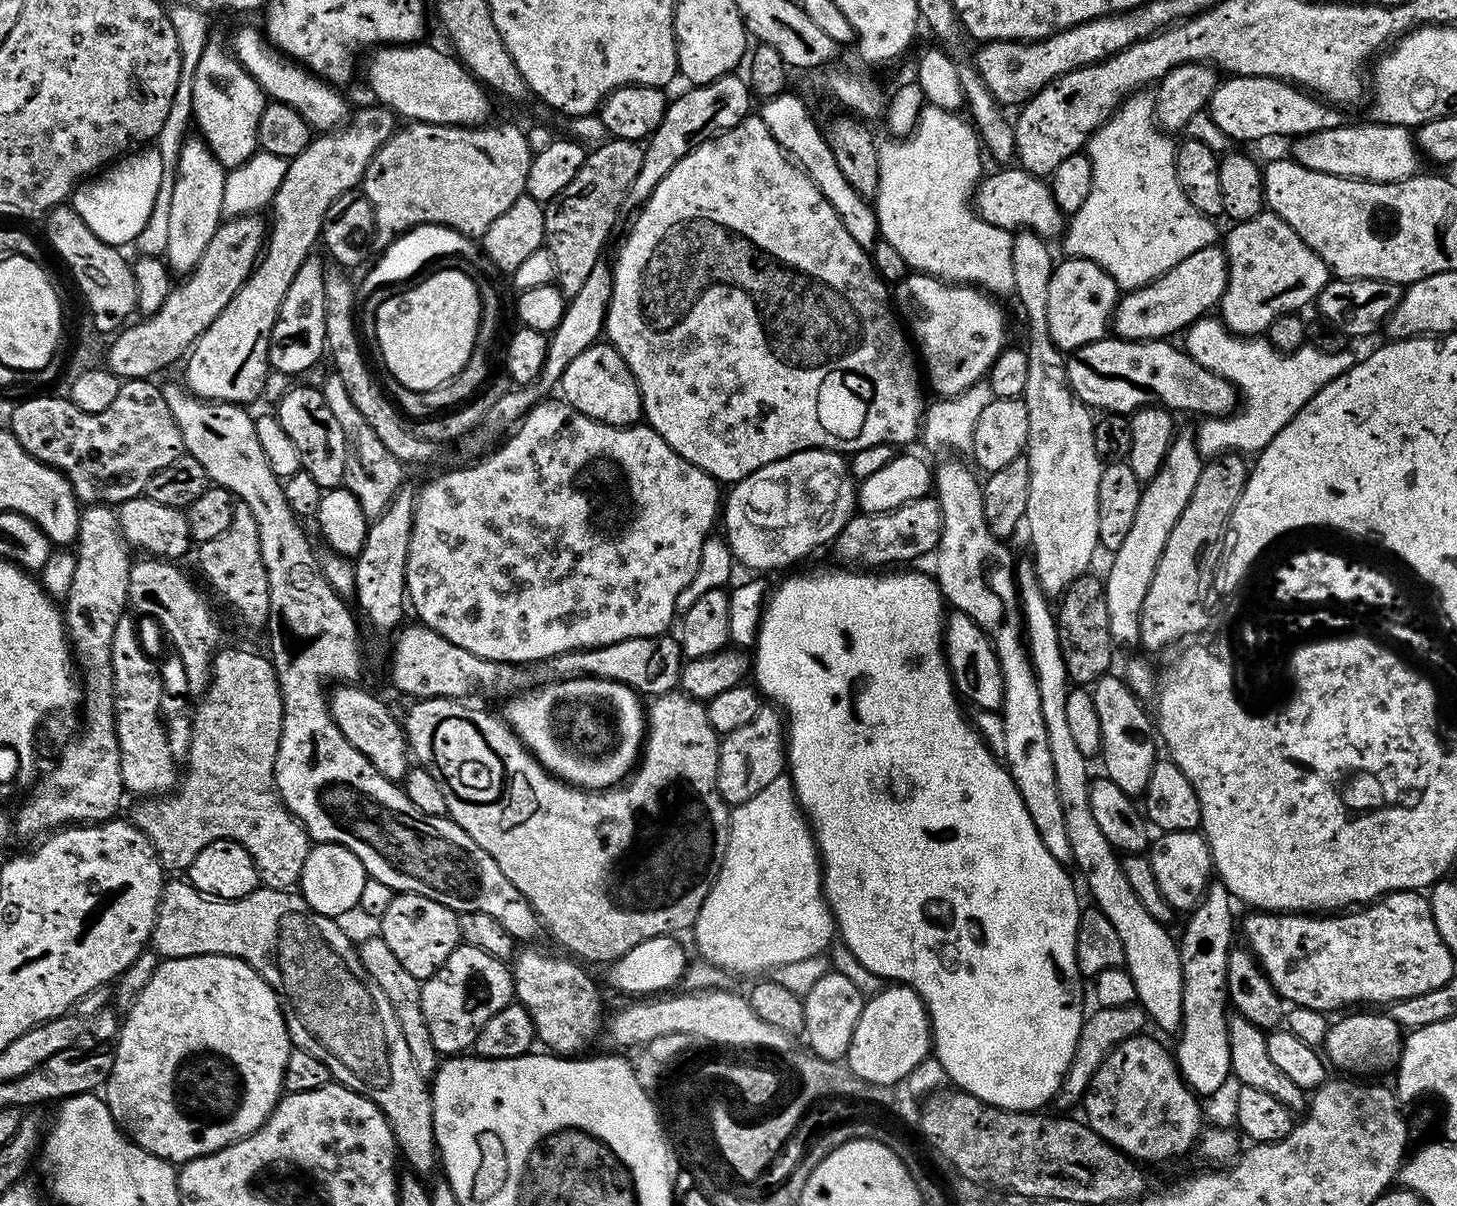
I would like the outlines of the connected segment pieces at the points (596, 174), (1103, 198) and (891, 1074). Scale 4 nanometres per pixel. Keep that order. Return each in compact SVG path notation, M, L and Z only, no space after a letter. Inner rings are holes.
M609 138L595 145L585 155L582 170L578 170L573 180L544 205L544 247L554 258L554 283L565 298L576 296L586 283L590 270L601 263L604 243L616 224L620 207L625 207L630 186L634 186L634 178L638 178L638 166L642 166L643 153L644 144L635 140Z
M1137 90L1124 97L1120 107L1116 109L1115 116L1110 117L1105 124L1101 124L1086 145L1086 155L1092 163L1092 185L1086 202L1070 216L1070 228L1076 231L1076 249L1074 249L1074 252L1075 255L1081 256L1084 260L1102 266L1102 270L1106 270L1106 274L1110 274L1110 278L1114 278L1117 288L1124 292L1132 292L1135 288L1141 288L1144 284L1149 284L1150 281L1158 279L1174 266L1178 266L1178 262L1182 262L1182 258L1190 258L1190 254L1194 254L1194 250L1204 248L1207 244L1216 244L1218 240L1218 236L1216 238L1216 228L1212 225L1215 223L1198 210L1194 210L1194 206L1190 206L1190 198L1186 198L1186 194L1182 194L1182 186L1178 186L1178 178L1174 170L1176 144L1168 136L1171 135L1162 130L1156 122L1156 106L1153 93L1148 90Z
M896 982L865 999L858 1026L854 1026L846 1063L849 1070L866 1082L896 1086L930 1056L931 1048L932 1030L924 1001L913 988Z

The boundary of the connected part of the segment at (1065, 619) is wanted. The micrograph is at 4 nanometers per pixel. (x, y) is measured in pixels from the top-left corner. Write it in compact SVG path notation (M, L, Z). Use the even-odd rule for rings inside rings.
M1085 574L1074 578L1059 597L1056 628L1060 639L1062 658L1066 662L1068 679L1076 686L1091 686L1109 675L1114 641L1110 634L1110 614L1106 610L1104 581L1098 575Z

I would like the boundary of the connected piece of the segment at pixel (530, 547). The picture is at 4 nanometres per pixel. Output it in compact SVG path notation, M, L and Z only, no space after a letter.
M556 398L545 399L539 404L535 404L532 409L524 415L520 421L516 432L497 452L489 454L485 460L480 460L477 464L472 464L469 468L456 468L453 472L444 472L441 476L433 478L429 484L424 484L415 493L416 505L414 506L414 518L412 519L412 533L410 534L410 546L408 547L408 557L406 558L406 574L404 575L404 586L406 589L407 599L410 601L410 608L417 612L419 623L425 624L428 628L433 628L438 634L442 634L442 638L446 638L450 642L454 642L454 646L462 646L462 650L470 650L470 654L474 654L478 658L486 658L487 660L498 660L501 664L514 664L517 666L527 665L527 660L544 660L548 662L557 654L562 652L575 652L586 648L601 648L607 644L614 642L622 642L630 638L646 638L647 636L662 636L669 631L668 628L672 624L672 616L677 615L676 603L678 602L678 594L682 594L682 590L690 582L690 578L694 578L695 572L698 571L698 558L702 558L702 542L706 542L706 538L713 535L715 526L718 524L718 517L722 512L722 492L718 489L718 481L710 474L703 472L698 466L694 466L690 462L686 462L686 458L682 458L672 447L665 442L653 428L647 426L633 426L631 428L619 428L618 426L610 426L598 422L594 418L586 418L586 414L582 414L578 410L574 410L563 399Z

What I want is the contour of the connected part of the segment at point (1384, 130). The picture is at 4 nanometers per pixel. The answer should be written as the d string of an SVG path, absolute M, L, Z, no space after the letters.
M1345 123L1338 128L1327 128L1301 136L1290 152L1291 159L1297 160L1315 172L1345 176L1351 180L1369 180L1389 184L1405 180L1421 171L1422 153L1409 129L1397 124Z

